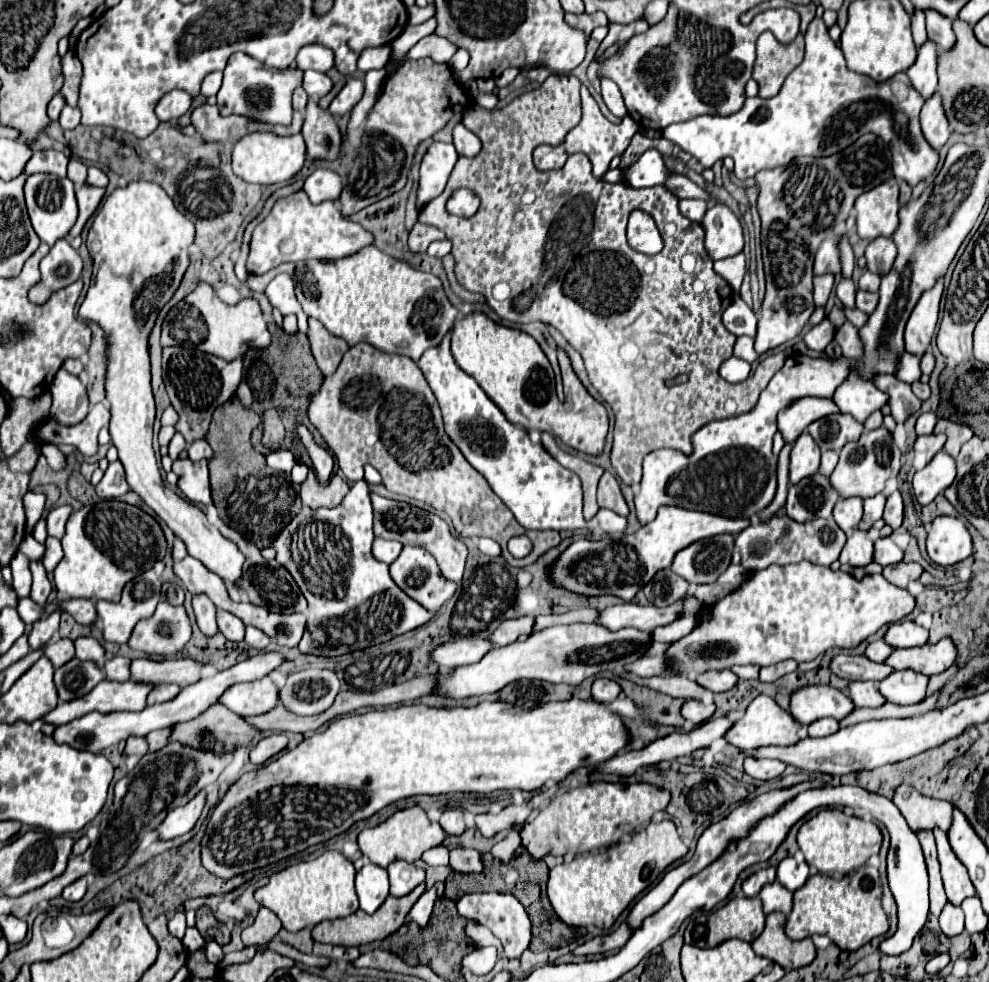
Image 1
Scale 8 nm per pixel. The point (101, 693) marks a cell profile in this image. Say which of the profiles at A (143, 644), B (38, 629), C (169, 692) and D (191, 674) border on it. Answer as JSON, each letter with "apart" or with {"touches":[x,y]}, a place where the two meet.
{"A":"apart","B":"apart","C":{"touches":[149,694]},"D":{"touches":[143,681]}}

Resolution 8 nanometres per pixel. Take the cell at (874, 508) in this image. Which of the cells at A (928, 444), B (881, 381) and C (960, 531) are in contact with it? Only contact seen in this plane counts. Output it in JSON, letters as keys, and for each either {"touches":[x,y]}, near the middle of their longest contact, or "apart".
{"A":"apart","B":"apart","C":"apart"}

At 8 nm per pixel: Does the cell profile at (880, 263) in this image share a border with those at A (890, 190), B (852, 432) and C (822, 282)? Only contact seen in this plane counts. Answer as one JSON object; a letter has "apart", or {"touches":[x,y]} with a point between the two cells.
{"A":{"touches":[879,236]},"B":"apart","C":"apart"}

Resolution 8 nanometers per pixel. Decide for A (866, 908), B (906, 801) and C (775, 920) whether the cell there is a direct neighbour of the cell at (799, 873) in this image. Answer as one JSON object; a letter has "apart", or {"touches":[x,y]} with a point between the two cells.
{"A":{"touches":[802,886]},"B":"apart","C":"apart"}

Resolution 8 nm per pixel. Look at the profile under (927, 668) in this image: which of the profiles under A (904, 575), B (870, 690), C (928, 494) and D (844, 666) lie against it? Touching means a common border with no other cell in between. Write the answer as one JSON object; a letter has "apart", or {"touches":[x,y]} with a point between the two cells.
{"A":"apart","B":"apart","C":"apart","D":{"touches":[889,666]}}

